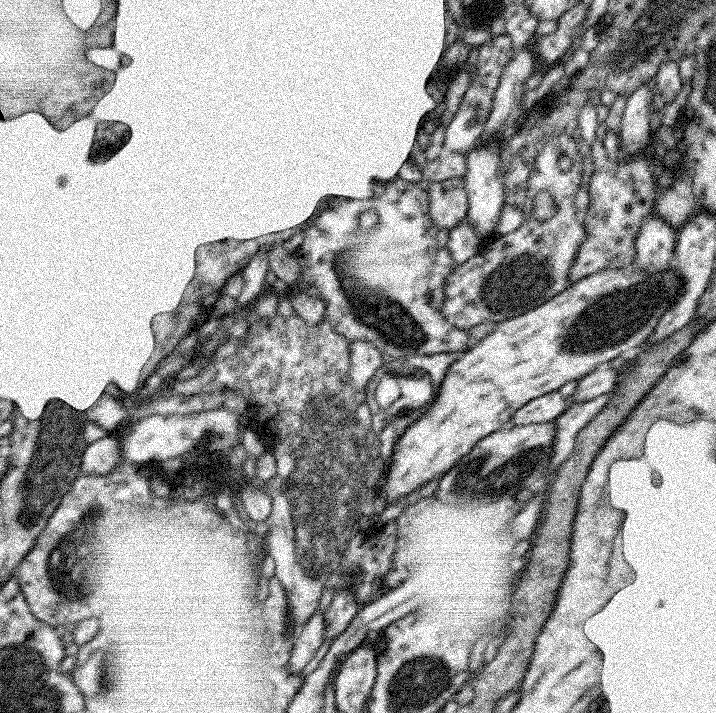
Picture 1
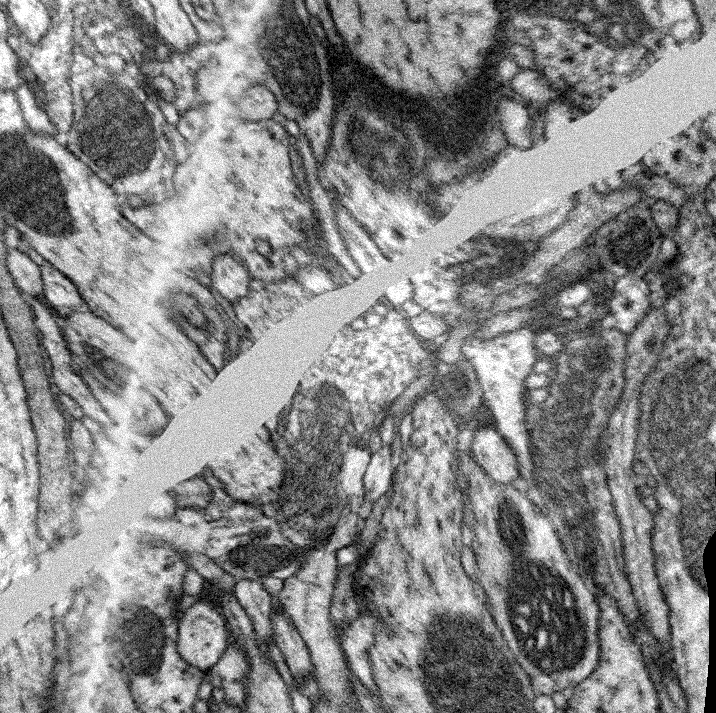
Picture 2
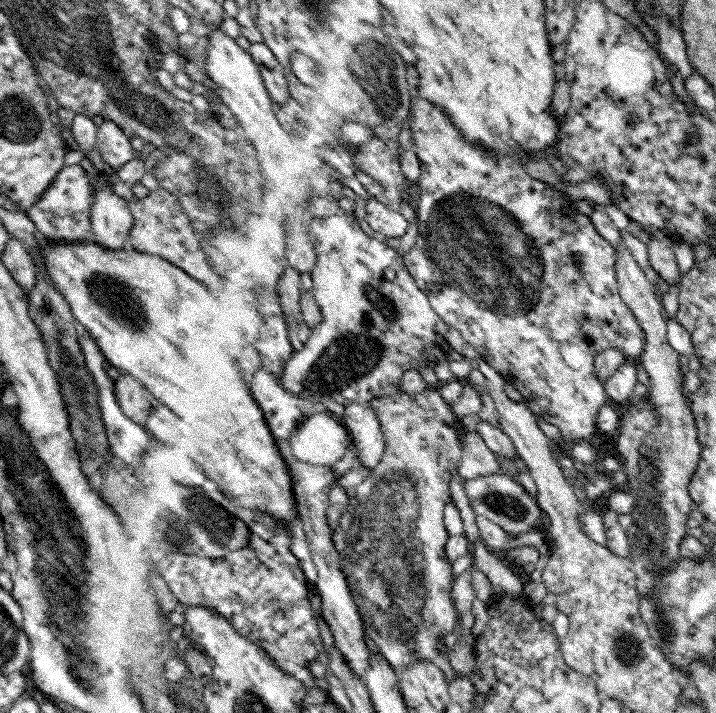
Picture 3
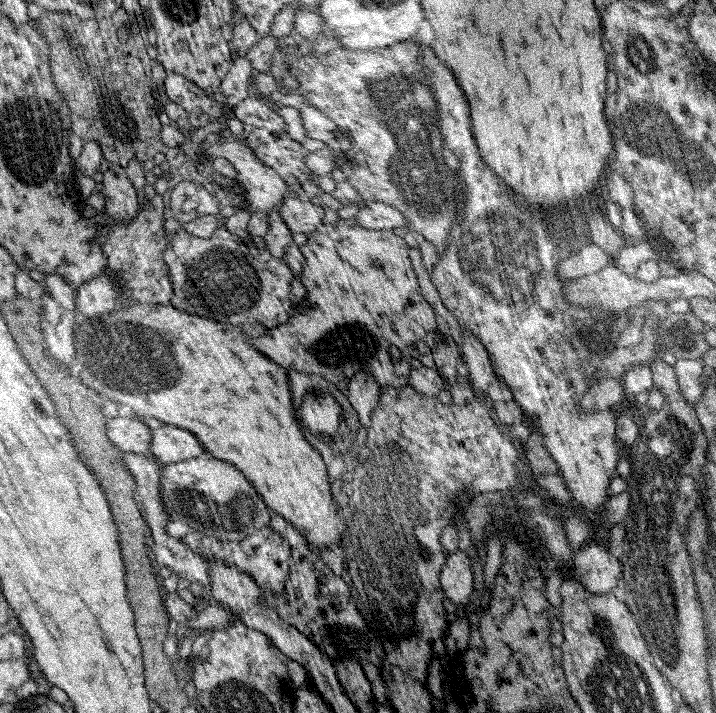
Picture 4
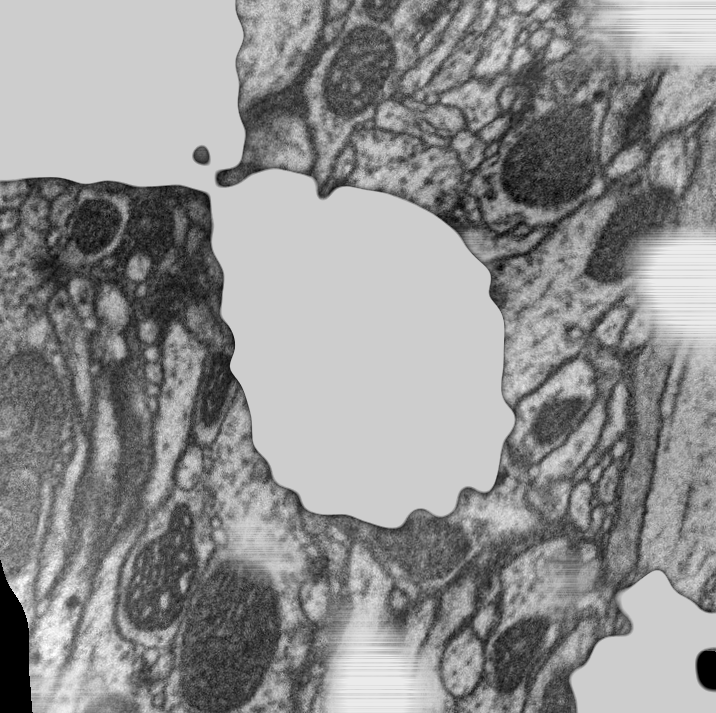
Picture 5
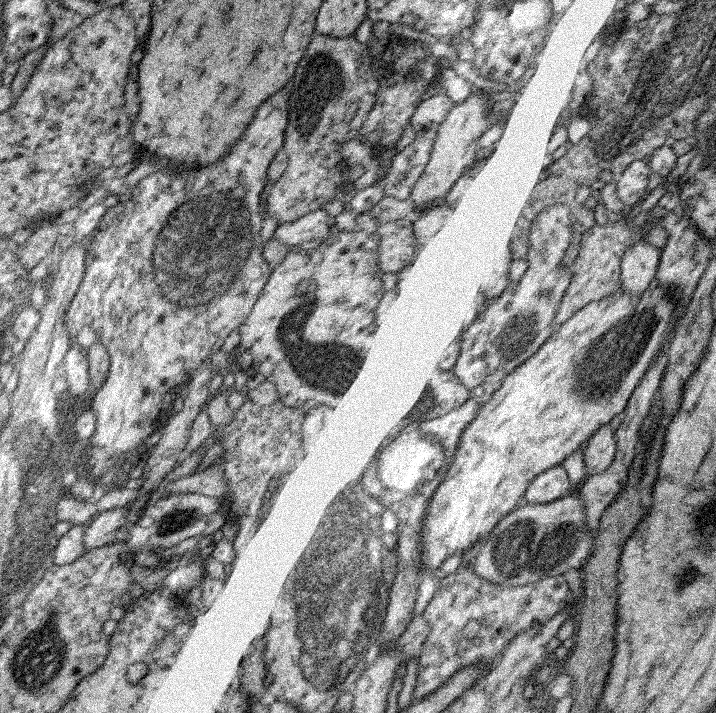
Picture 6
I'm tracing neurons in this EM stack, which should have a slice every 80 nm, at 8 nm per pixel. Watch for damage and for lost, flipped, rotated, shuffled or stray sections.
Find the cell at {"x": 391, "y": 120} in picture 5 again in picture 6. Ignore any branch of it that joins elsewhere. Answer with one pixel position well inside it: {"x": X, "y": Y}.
{"x": 314, "y": 226}

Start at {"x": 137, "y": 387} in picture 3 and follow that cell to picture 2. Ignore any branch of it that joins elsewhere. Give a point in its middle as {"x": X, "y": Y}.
{"x": 24, "y": 272}

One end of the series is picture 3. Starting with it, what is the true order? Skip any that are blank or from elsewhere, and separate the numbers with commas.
3, 6, 1, 4, 2, 5

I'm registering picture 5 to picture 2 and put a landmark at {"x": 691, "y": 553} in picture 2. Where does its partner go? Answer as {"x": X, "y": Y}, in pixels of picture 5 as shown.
{"x": 26, "y": 527}

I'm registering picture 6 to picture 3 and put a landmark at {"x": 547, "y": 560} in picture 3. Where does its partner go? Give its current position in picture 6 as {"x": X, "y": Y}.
{"x": 132, "y": 570}

